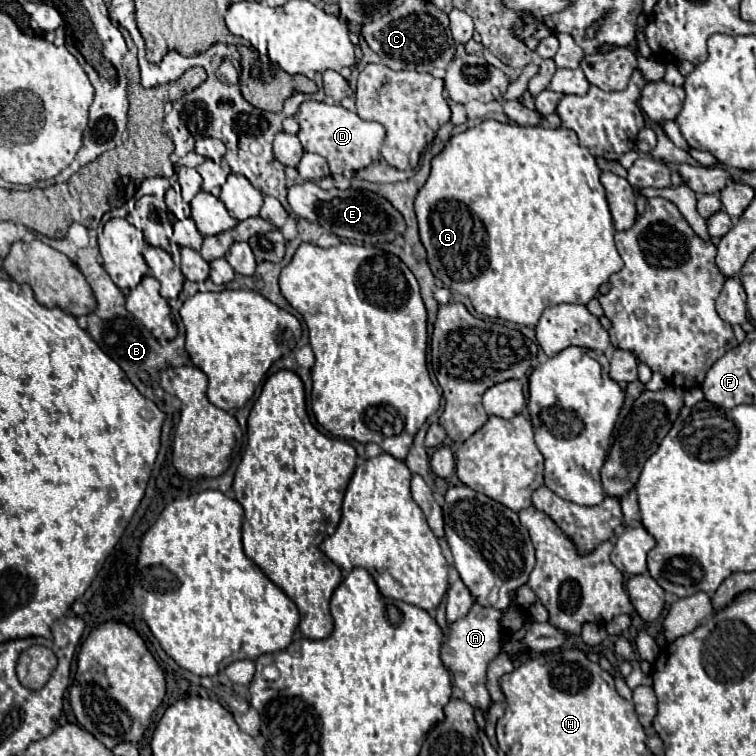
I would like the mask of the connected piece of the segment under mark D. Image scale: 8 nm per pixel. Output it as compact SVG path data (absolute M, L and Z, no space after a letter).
M303 101L297 113L297 123L297 137L303 149L323 155L329 163L331 175L341 175L343 171L359 171L379 159L379 151L385 139L385 127L381 123L363 121L357 113L343 109L341 105Z

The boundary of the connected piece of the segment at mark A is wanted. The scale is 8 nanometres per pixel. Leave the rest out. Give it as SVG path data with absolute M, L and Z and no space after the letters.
M475 603L467 617L463 617L459 623L451 625L451 635L441 645L441 659L447 665L447 669L451 671L455 685L463 691L463 699L471 707L481 709L485 715L491 705L491 695L485 687L485 671L487 671L487 665L501 653L501 647L499 647L501 635L503 635L503 629L499 625L501 615L503 615L503 611L479 607L479 603Z

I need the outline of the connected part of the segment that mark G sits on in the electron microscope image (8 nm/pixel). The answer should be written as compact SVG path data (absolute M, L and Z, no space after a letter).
M487 119L463 133L453 135L445 149L433 157L431 161L431 175L427 179L427 183L419 189L419 195L415 197L415 213L417 213L417 221L419 221L419 235L421 235L421 243L427 249L427 257L429 257L429 267L433 271L433 275L437 279L441 279L441 283L451 289L457 291L465 297L471 299L473 309L479 315L485 317L499 317L505 321L513 321L519 325L537 325L541 313L545 307L553 307L559 303L589 303L597 291L599 285L609 281L609 275L619 271L623 267L623 261L617 253L613 235L615 235L615 225L611 219L611 211L609 211L609 203L605 197L605 189L599 181L599 167L595 163L595 157L579 145L575 131L571 129L551 129L551 127L521 127L515 123L499 123L493 119Z

